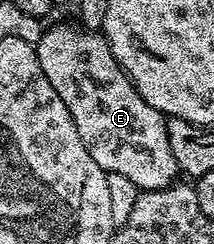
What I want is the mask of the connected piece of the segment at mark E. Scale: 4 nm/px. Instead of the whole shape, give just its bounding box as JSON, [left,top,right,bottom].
[35,25,179,191]

